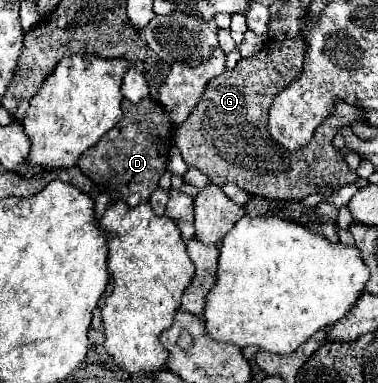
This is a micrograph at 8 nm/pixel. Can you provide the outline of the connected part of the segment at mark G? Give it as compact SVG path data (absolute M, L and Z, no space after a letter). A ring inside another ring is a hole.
M302 37L282 43L266 41L260 53L250 59L240 59L234 69L214 77L206 85L200 103L174 133L174 145L180 149L182 159L208 175L218 187L232 181L244 191L266 199L302 201L318 193L320 185L340 189L348 183L356 183L358 175L346 165L342 153L332 147L332 139L340 127L352 127L356 121L362 121L362 109L340 101L334 115L316 129L310 145L294 153L282 149L268 133L268 109L274 97L302 73L304 51L306 43Z

